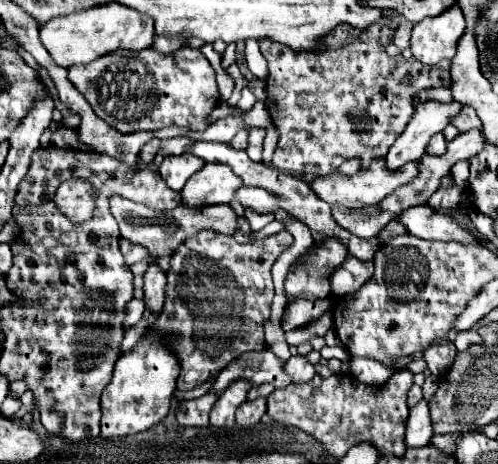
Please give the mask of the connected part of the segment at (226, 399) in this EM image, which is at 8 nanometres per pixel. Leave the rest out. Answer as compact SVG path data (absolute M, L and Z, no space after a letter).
M235 383L235 387L231 387L231 391L225 391L209 413L211 425L213 427L233 427L235 409L245 401L245 395L249 389L251 387L247 387L247 383Z

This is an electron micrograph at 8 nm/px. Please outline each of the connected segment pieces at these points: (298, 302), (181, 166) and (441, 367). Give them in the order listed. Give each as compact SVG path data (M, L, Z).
M289 297L287 307L285 307L285 315L283 315L283 329L291 331L291 329L297 329L297 327L303 327L309 321L317 319L329 307L331 307L331 299L305 301L305 299Z
M183 153L183 155L169 155L167 159L163 159L159 173L165 179L165 183L173 189L173 191L181 191L183 185L187 183L187 179L197 173L203 167L203 159L191 155L191 153Z
M449 341L433 343L433 345L423 353L423 357L425 357L431 373L437 375L437 377L443 375L443 373L447 373L447 367L451 367L455 355L457 355L455 345L449 343Z

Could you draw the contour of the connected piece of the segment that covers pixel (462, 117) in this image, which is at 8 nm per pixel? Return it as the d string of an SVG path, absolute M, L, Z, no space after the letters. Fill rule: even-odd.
M463 105L461 111L459 111L459 115L451 119L451 125L455 125L461 133L463 133L463 131L469 131L469 129L473 129L473 127L481 127L479 117L475 115L475 109L473 109L473 107L467 107L467 105Z

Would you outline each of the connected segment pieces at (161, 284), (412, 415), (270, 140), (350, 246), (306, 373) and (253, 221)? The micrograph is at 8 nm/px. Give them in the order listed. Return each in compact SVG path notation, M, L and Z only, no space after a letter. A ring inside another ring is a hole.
M151 263L145 273L145 285L143 285L143 301L149 309L161 309L165 301L165 273L159 269L157 263Z
M421 401L409 411L407 429L405 429L405 445L407 447L425 447L425 445L429 445L431 437L433 437L433 429L431 429L429 407L425 401Z
M271 122L269 127L266 129L266 136L263 143L262 156L265 165L271 165L271 159L277 145L278 137L275 126L273 125L273 122Z
M347 235L347 251L349 255L357 257L357 259L363 259L363 261L369 261L373 259L375 251L379 249L379 239L355 239L355 235Z
M295 355L289 361L285 361L283 369L285 369L285 373L291 377L291 381L295 385L307 383L315 375L315 367L311 363L307 363L307 359L303 355Z
M245 209L245 217L249 219L251 231L255 231L255 233L257 233L259 229L263 229L267 223L271 223L271 221L275 219L273 213L263 213L263 215L259 215L259 213L253 213L251 209Z

